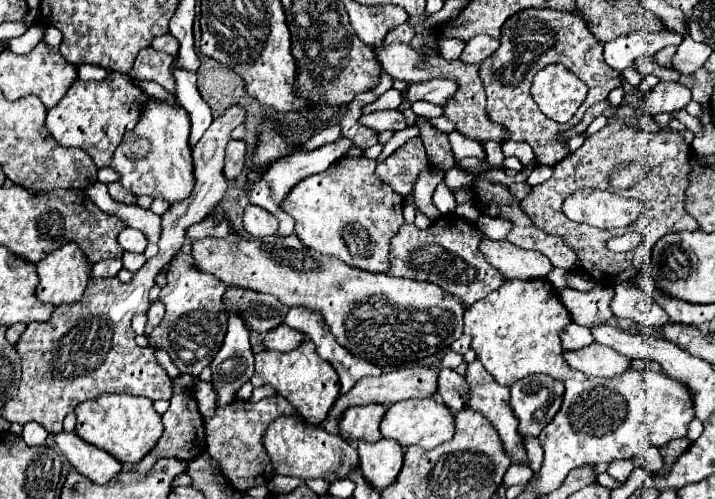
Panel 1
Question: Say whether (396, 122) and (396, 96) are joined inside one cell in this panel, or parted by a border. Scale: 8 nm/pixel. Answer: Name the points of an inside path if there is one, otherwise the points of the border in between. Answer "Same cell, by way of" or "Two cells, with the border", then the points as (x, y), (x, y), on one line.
Two cells, with the border (363, 115), (370, 115), (370, 113), (375, 113), (376, 111), (398, 109)

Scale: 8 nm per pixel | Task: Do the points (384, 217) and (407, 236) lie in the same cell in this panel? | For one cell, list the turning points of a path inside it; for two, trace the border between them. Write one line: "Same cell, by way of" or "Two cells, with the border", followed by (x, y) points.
Two cells, with the border (389, 272), (389, 254), (391, 242), (393, 241), (393, 238), (397, 236), (398, 231), (402, 228), (402, 225), (404, 225), (405, 222)

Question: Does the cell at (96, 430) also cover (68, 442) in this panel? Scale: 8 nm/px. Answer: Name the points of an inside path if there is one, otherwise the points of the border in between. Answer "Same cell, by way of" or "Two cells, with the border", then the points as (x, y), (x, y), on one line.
Two cells, with the border (75, 432), (86, 443), (95, 445), (98, 449), (102, 449), (102, 451), (112, 455), (125, 468)

